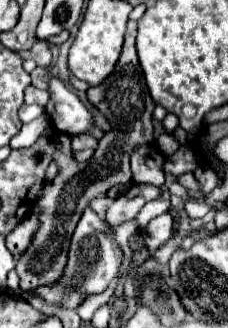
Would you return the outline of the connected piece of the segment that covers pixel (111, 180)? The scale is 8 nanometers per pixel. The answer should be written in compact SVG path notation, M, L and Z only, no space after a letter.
M130 21L116 71L100 87L88 89L88 101L110 123L110 131L104 133L104 137L100 139L100 147L94 151L92 159L86 163L72 161L68 151L68 137L54 135L54 143L56 147L60 147L60 155L56 155L60 173L52 183L44 185L38 197L38 205L44 207L44 219L40 219L40 231L36 231L36 239L32 241L32 247L28 247L28 251L18 259L18 265L16 265L22 289L48 285L60 277L60 271L66 265L70 237L86 205L90 205L92 199L104 195L110 187L130 183L132 151L140 145L154 143L154 127L152 127L154 103L152 103L152 97L148 95L148 87L144 83L144 75L138 65L134 41L136 41L136 21Z

